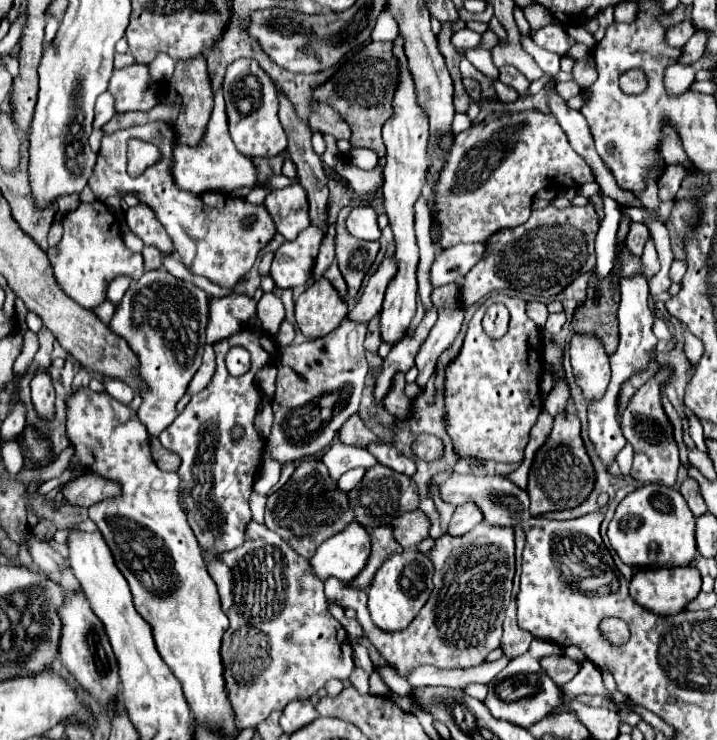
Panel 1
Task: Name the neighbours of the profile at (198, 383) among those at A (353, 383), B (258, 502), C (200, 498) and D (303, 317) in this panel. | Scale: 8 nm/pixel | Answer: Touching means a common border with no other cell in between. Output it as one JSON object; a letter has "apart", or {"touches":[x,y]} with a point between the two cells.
{"A":"apart","B":"apart","C":{"touches":[212,375]},"D":"apart"}

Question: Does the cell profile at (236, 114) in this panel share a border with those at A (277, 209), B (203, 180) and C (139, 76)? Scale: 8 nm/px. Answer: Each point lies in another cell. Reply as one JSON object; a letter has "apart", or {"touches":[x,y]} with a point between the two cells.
{"A":"apart","B":{"touches":[228,129]},"C":"apart"}

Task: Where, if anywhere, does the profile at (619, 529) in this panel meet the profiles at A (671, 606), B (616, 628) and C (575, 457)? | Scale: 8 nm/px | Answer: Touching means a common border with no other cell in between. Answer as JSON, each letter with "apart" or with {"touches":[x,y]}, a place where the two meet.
{"A":{"touches":[664,565]},"B":"apart","C":"apart"}

